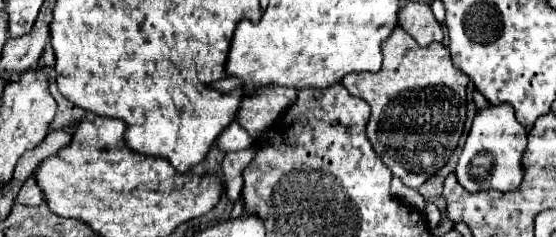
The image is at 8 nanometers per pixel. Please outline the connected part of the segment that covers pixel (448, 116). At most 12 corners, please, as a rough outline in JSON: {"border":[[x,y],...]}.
{"border":[[395,28],[383,68],[341,84],[409,188],[457,148],[469,78]]}

